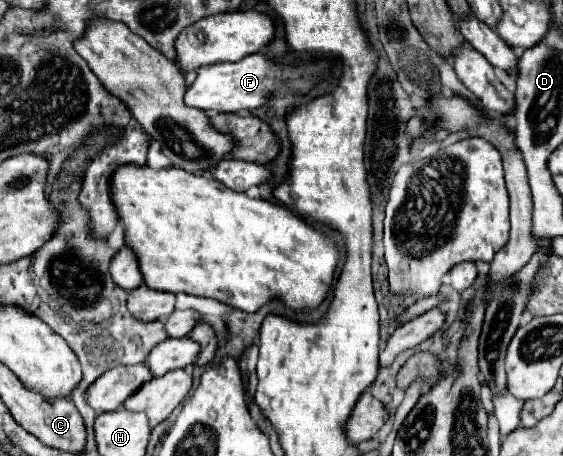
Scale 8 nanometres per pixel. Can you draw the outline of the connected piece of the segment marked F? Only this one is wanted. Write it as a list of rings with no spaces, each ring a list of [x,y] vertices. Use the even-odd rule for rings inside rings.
[[[257,52],[257,54],[245,56],[239,62],[221,62],[221,64],[211,64],[209,68],[199,68],[197,80],[185,94],[185,104],[201,108],[209,114],[255,110],[255,108],[261,108],[273,96],[279,84],[289,82],[289,90],[297,94],[309,94],[309,90],[329,74],[329,68],[331,68],[329,60],[319,60],[315,64],[305,64],[299,68],[281,66],[269,60],[265,54]]]

